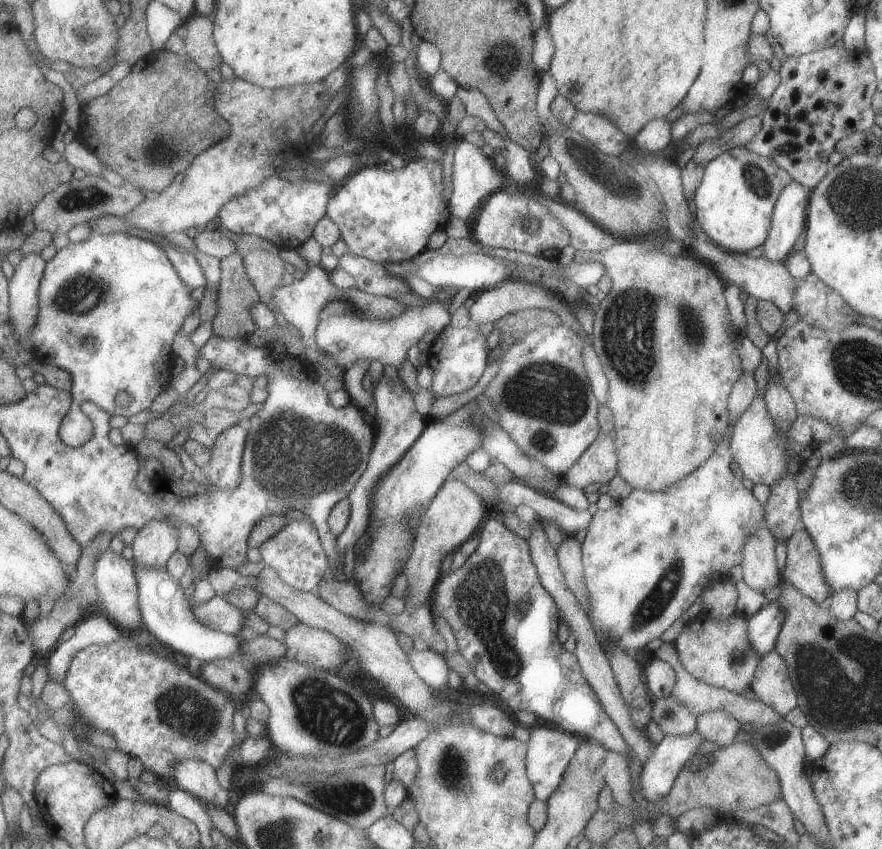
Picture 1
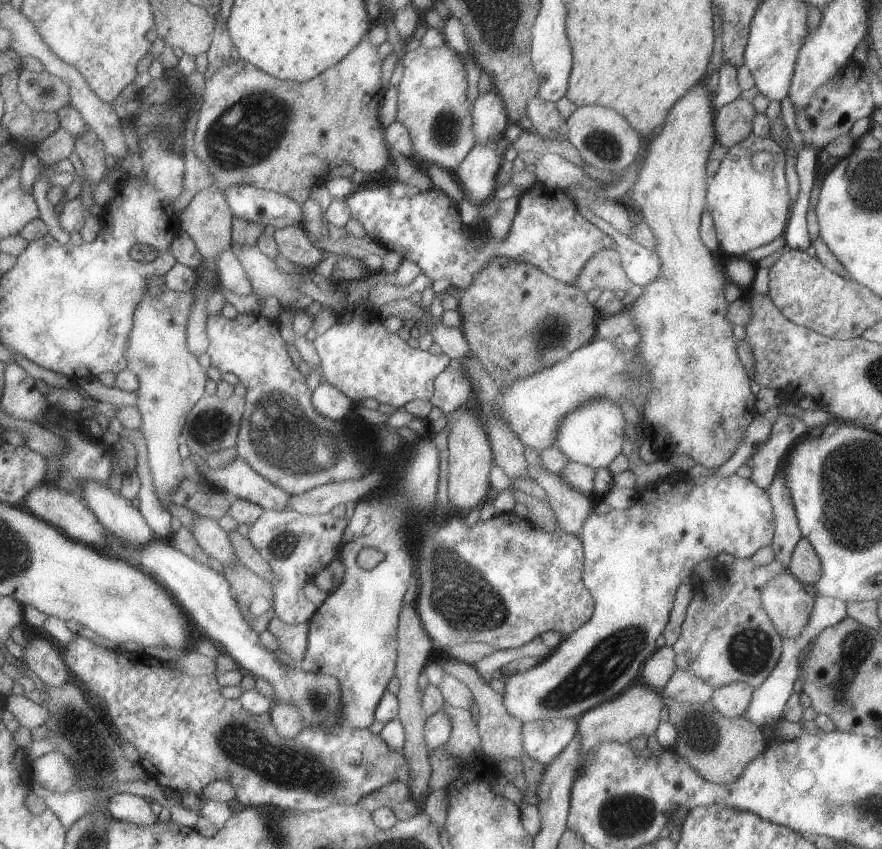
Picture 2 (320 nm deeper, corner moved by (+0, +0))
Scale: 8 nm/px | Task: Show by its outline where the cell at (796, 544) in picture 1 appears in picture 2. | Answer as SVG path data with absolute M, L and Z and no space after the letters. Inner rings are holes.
M801 537L793 549L788 567L786 568L802 585L815 584L821 576L820 560L813 547Z

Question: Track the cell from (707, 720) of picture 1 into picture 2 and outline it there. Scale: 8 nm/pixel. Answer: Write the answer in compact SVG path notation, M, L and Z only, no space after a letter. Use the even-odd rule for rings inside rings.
M734 682L717 687L710 699L717 712L723 716L735 718L746 712L753 689L744 682Z

